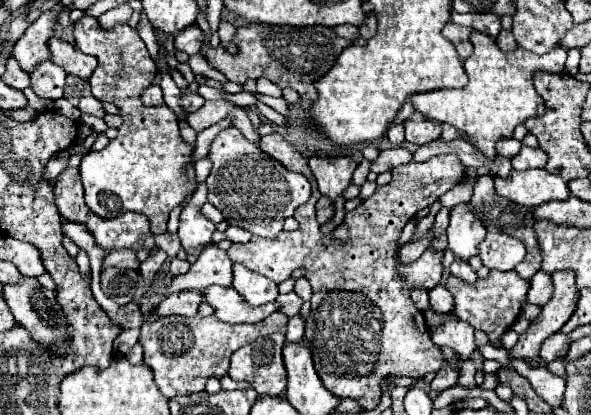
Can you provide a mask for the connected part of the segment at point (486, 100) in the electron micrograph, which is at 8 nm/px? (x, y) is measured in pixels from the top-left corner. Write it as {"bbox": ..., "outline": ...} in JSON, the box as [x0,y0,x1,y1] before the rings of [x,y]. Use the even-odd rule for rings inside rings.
{"bbox":[410,31,566,157],"outline":[[[472,31],[470,43],[474,51],[464,61],[465,71],[470,77],[466,87],[416,93],[410,97],[410,101],[414,109],[420,111],[426,119],[456,127],[458,131],[466,133],[486,157],[494,157],[494,145],[498,139],[512,137],[516,125],[524,123],[528,117],[538,117],[540,113],[544,113],[544,101],[540,95],[536,95],[532,77],[540,71],[562,73],[566,62],[566,49],[556,47],[546,55],[536,55],[518,47],[504,53],[498,49],[494,39],[488,39],[486,35],[476,31]]]}

